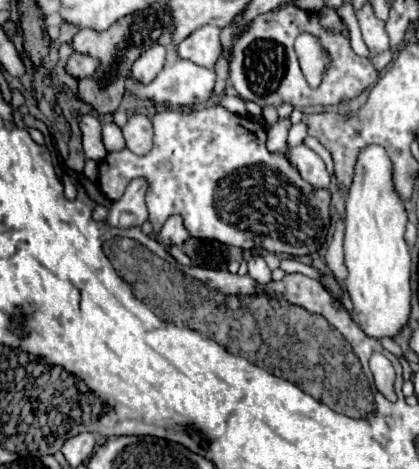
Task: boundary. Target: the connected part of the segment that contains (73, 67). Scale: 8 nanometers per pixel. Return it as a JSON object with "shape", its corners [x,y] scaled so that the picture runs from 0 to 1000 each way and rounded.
{"shape":[[[172,111],[162,136],[158,136],[158,149],[177,162],[177,166],[191,166],[191,162],[220,162],[220,154],[229,149],[229,128],[220,128],[215,119],[181,119],[181,111]]]}

